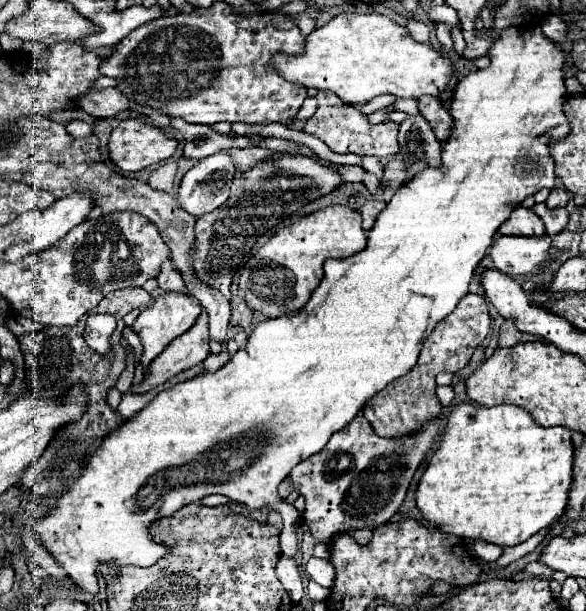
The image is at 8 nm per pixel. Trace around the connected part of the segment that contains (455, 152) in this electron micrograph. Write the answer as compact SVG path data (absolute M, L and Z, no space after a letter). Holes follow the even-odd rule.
M514 27L502 31L496 39L496 43L490 47L488 57L492 59L488 69L478 69L468 73L456 87L454 97L452 97L452 109L450 115L454 117L454 131L450 135L450 139L446 141L444 149L442 149L442 169L424 169L422 173L418 173L414 179L410 179L404 189L398 189L394 193L394 197L390 199L390 203L386 205L386 209L378 215L374 229L370 229L368 233L368 245L366 249L362 249L360 253L348 257L348 259L328 259L324 263L324 279L322 283L314 289L312 299L300 309L300 313L294 315L282 315L276 319L266 319L262 321L252 335L248 337L248 345L244 349L240 349L230 363L226 363L224 367L220 367L216 373L208 373L208 375L198 375L194 379L188 379L184 383L178 383L162 393L156 395L154 401L150 401L140 413L136 413L132 419L128 419L118 431L112 431L112 435L108 435L104 439L104 443L100 445L100 449L90 457L82 477L78 477L78 481L70 487L70 491L66 491L60 501L58 507L46 515L44 519L40 519L36 523L36 535L40 537L40 541L46 545L46 549L54 555L54 559L64 567L64 573L78 583L78 587L86 593L96 595L98 593L98 579L96 579L96 565L102 561L114 563L114 565L138 565L138 567L148 567L152 563L156 563L164 553L164 545L154 543L152 537L148 535L148 523L160 519L160 517L170 517L174 515L180 507L200 501L206 495L212 493L220 493L226 495L228 499L242 503L250 509L274 509L280 513L280 517L284 519L284 531L280 535L280 549L282 555L286 555L288 559L294 559L298 553L298 527L300 527L300 515L298 509L288 503L288 499L282 499L278 495L278 485L286 479L286 475L290 473L292 467L296 467L300 461L312 457L314 453L322 451L324 445L328 443L330 435L344 429L368 403L368 399L372 399L378 391L382 391L390 381L406 375L418 359L418 353L422 349L422 342L436 327L436 323L440 319L444 319L446 315L450 315L456 305L460 303L462 297L468 295L468 285L472 281L474 275L474 267L480 263L480 259L486 255L486 249L492 243L492 235L498 231L498 227L508 219L510 211L520 205L528 195L536 193L542 187L554 189L556 185L556 175L554 175L554 161L546 149L548 141L554 139L562 139L570 127L568 121L564 117L562 111L562 101L566 97L566 87L564 87L564 73L562 73L562 65L564 65L564 55L560 51L560 47L556 47L548 37L542 35L540 29L530 29L530 31L518 31ZM216 447L224 447L222 451L226 451L226 455L218 457L218 469L208 469L206 471L206 479L198 481L198 483L190 483L190 465L186 471L186 481L184 479L174 479L174 473L170 473L172 467L180 467L184 463L192 463L192 461L200 461L204 453L208 453L210 449Z

